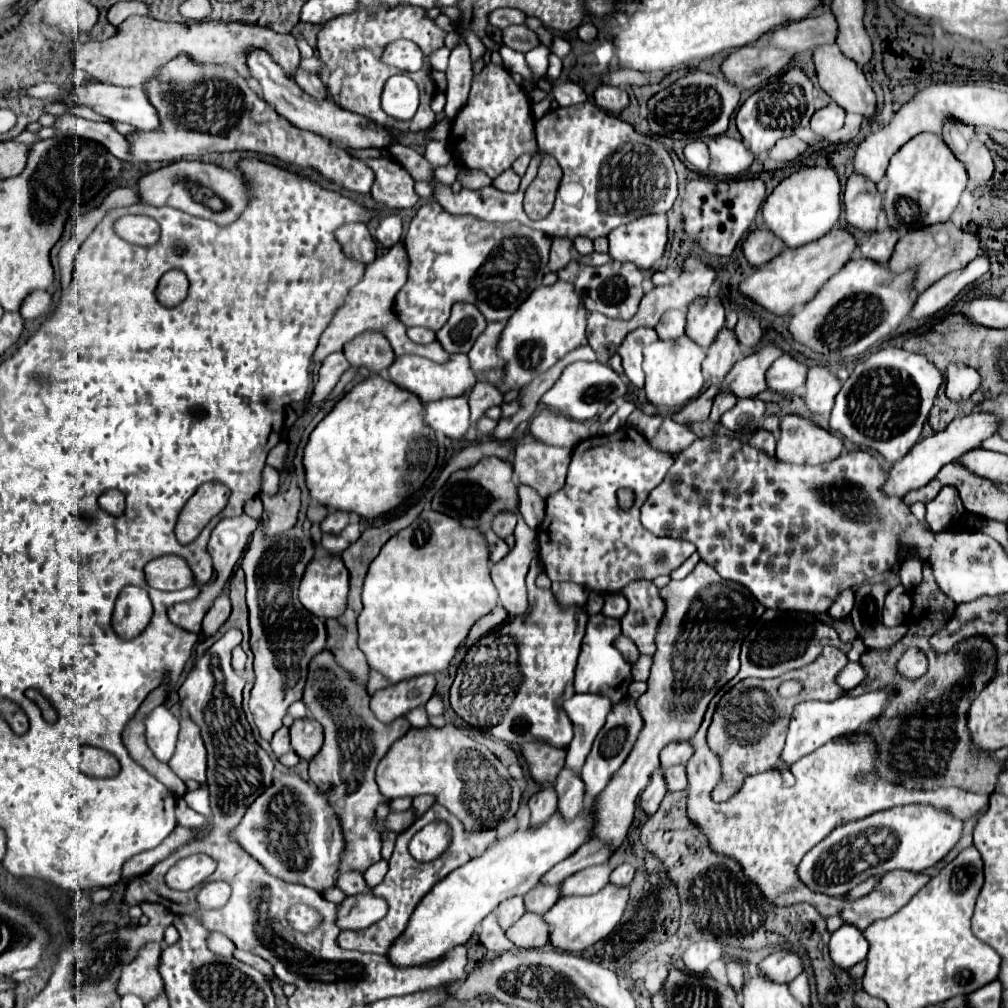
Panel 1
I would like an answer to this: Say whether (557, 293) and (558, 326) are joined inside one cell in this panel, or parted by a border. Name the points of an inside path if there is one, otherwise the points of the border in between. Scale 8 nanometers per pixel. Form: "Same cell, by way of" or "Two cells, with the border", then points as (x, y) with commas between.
Same cell, by way of (557, 304)

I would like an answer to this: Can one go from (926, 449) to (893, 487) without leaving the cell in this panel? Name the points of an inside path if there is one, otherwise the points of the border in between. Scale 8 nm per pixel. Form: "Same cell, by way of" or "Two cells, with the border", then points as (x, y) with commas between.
Same cell, by way of (916, 472)

